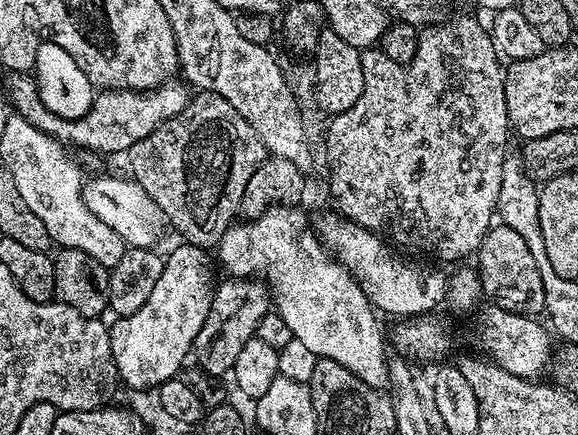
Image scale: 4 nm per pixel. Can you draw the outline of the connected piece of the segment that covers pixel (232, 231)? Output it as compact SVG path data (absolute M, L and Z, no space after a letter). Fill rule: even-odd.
M296 206L273 207L272 209L270 209L270 211L264 211L262 213L262 215L260 217L258 217L258 219L250 219L248 221L234 222L233 226L229 227L227 229L227 233L223 233L223 237L221 238L221 242L218 243L216 248L215 248L215 255L217 254L218 257L221 258L222 265L225 266L227 270L229 270L226 272L228 272L228 274L230 276L233 276L233 277L257 277L257 276L260 276L260 275L257 275L260 273L260 271L265 271L266 277L264 276L264 278L267 280L268 286L270 288L277 287L277 295L276 295L276 291L275 291L275 311L276 311L276 314L281 315L283 317L283 321L287 321L287 325L289 328L291 328L291 333L293 334L294 339L298 339L299 341L303 341L303 345L307 345L307 349L311 349L311 353L315 353L317 356L319 356L320 358L323 358L323 359L330 359L331 361L339 361L339 365L343 365L347 369L351 369L351 373L355 373L355 377L359 377L367 385L371 385L372 387L376 387L378 389L388 388L390 386L391 380L389 377L389 359L387 358L387 354L385 355L385 343L386 343L386 347L387 347L387 341L386 341L386 338L384 341L384 339L381 337L381 327L379 324L377 324L377 318L379 318L378 312L375 310L373 304L370 303L369 299L365 295L365 290L363 290L361 288L361 284L358 283L357 280L353 278L353 275L350 274L348 269L345 266L343 266L341 263L338 263L336 258L331 257L330 252L325 250L321 240L317 238L316 234L314 234L314 232L312 230L310 230L310 228L309 228L309 231L307 228L305 228L305 215L303 212L297 211L297 210L301 210L301 209L298 209Z

